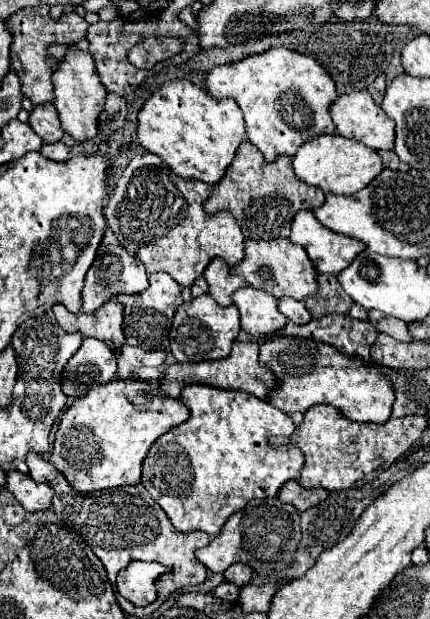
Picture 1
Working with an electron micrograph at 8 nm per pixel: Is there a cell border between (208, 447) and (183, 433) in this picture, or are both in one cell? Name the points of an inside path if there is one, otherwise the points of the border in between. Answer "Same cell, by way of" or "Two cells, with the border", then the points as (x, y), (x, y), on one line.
Same cell, by way of (191, 443)

